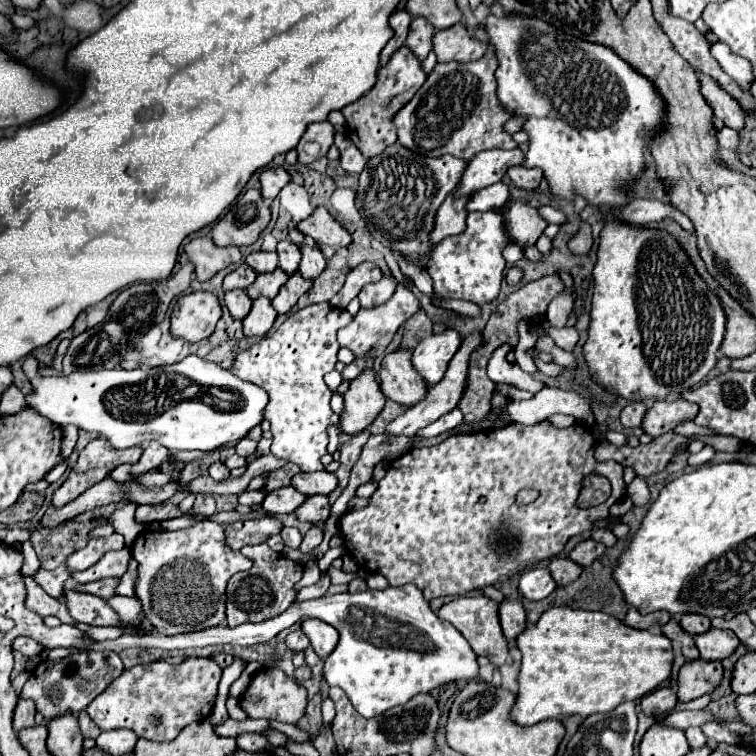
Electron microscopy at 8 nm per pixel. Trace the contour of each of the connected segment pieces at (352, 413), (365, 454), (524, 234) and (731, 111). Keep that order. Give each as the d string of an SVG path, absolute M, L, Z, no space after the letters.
M364 370L350 382L344 394L344 412L340 414L340 428L344 434L358 434L368 428L384 408L384 394L372 370Z
M370 436L370 440L366 442L360 454L360 482L362 484L372 478L372 470L378 462L398 458L402 452L410 448L410 442L412 442L410 438L398 438L386 446L384 440L386 440L384 436Z
M522 200L508 202L504 208L506 228L510 234L510 240L518 244L520 248L534 246L542 230L546 228L546 222L536 216L534 208Z
M700 74L700 90L702 96L712 104L716 118L720 118L726 126L734 130L744 128L744 120L746 120L744 110L740 110L738 102L734 98L728 98L728 92L722 90L710 76Z

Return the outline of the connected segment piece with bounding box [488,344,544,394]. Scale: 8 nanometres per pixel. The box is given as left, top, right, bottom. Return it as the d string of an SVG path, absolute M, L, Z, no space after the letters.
M504 344L494 350L490 362L488 362L488 378L492 382L504 382L504 384L514 384L522 390L528 390L536 394L544 384L540 380L534 380L530 374L526 374L514 360L514 350L512 346Z

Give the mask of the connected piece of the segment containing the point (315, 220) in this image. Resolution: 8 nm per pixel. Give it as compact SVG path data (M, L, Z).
M316 208L312 216L308 216L306 220L298 222L296 228L304 234L304 236L312 236L316 240L316 244L320 246L322 254L326 258L332 258L332 254L342 248L348 246L352 242L350 234L328 214L326 208Z

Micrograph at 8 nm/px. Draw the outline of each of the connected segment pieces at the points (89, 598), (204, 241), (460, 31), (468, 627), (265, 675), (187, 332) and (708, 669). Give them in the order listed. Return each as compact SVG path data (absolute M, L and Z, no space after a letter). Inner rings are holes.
M68 590L64 592L64 604L76 622L86 622L90 626L122 626L116 612L94 594Z
M202 236L202 238L192 238L186 246L184 246L190 262L196 266L196 278L200 282L210 280L216 272L240 264L242 254L240 248L236 246L226 246L226 248L218 248L210 236Z
M454 24L446 30L440 30L432 38L434 52L438 62L470 62L472 54L474 60L478 60L486 52L486 44L470 38L464 24Z
M462 596L458 600L444 604L438 610L438 616L448 620L452 626L456 626L456 630L468 640L468 644L472 646L476 656L486 656L494 666L502 666L502 664L512 662L512 658L508 654L508 642L502 636L502 628L500 628L500 620L498 620L498 604L492 602L490 598L486 598L486 596Z
M262 668L250 682L248 690L242 694L240 704L250 718L274 718L286 724L298 724L306 714L306 688L302 688L296 680L288 678L280 668Z
M192 292L178 300L172 312L170 332L186 342L206 340L222 316L218 298L212 292Z
M692 660L686 662L678 676L678 702L690 702L704 694L714 692L722 682L722 664Z

